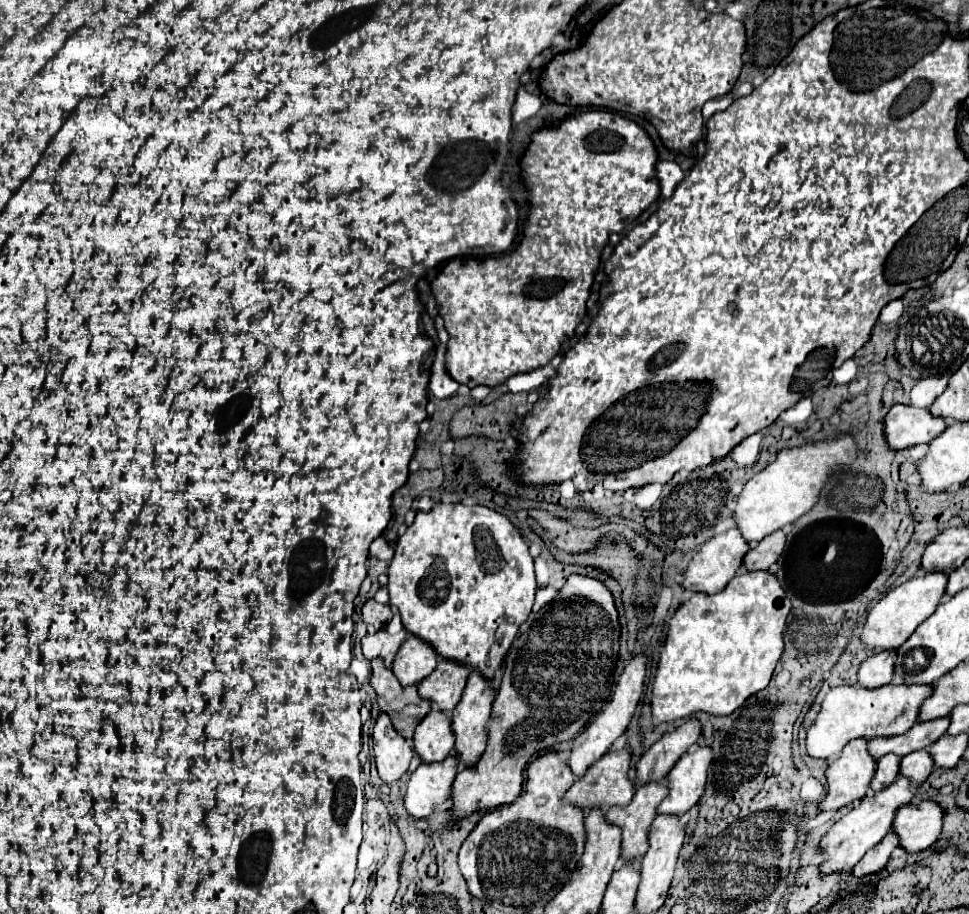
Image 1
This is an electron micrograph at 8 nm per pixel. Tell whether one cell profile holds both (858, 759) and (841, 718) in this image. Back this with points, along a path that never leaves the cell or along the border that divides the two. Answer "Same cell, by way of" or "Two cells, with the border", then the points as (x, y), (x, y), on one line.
Two cells, with the border (828, 762), (838, 757), (838, 754), (842, 752), (843, 747), (848, 742), (858, 738), (869, 739)

